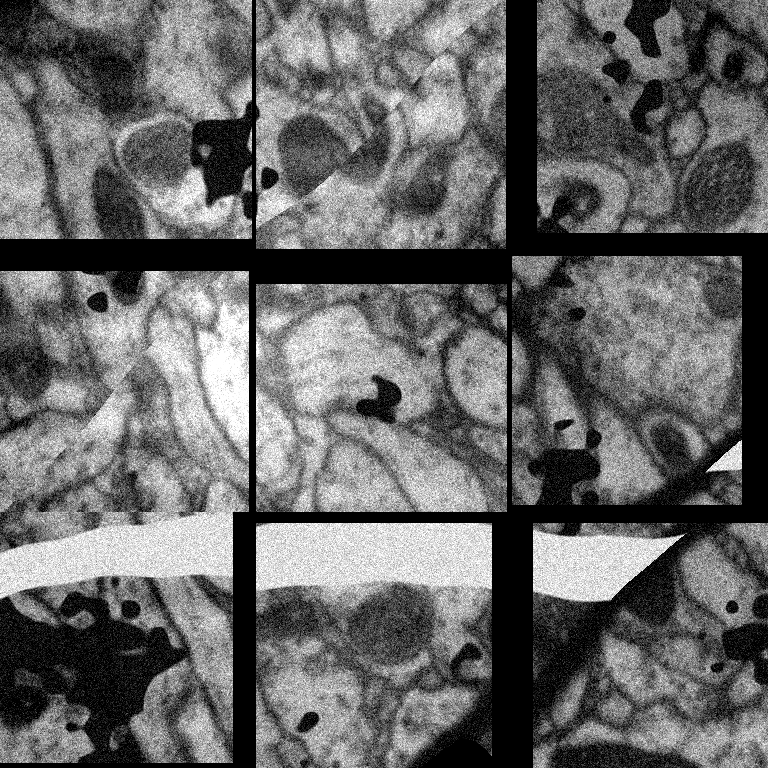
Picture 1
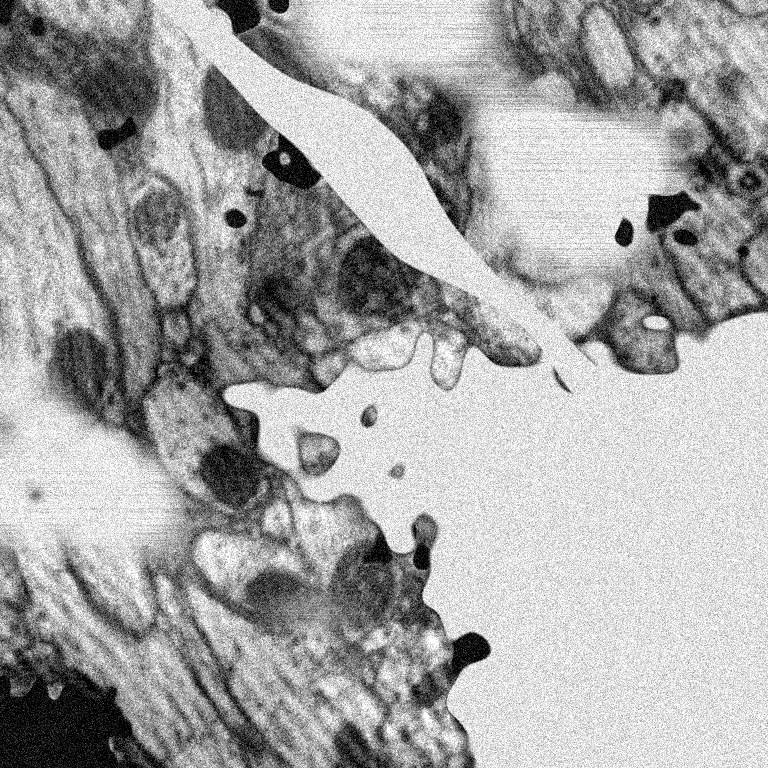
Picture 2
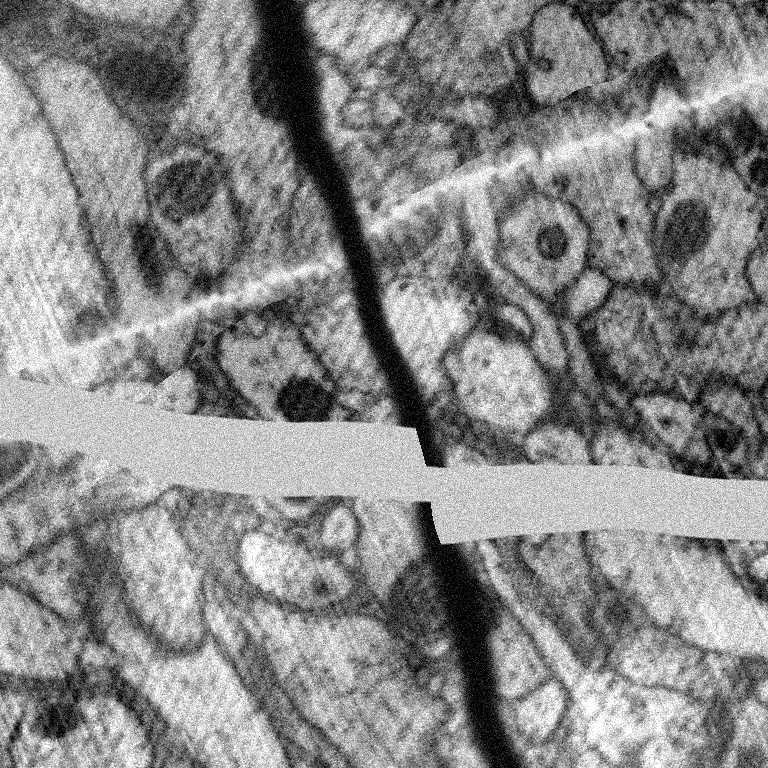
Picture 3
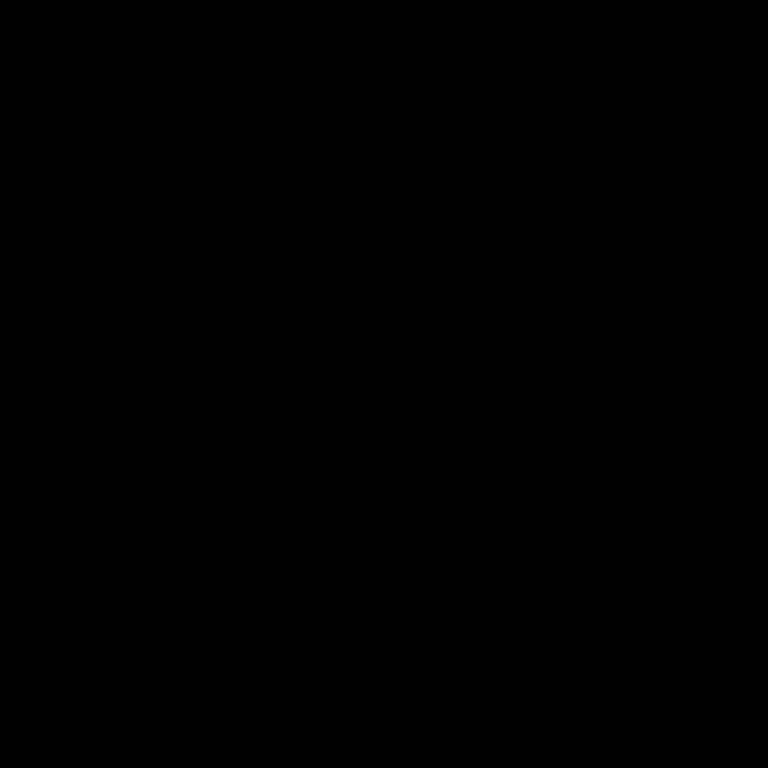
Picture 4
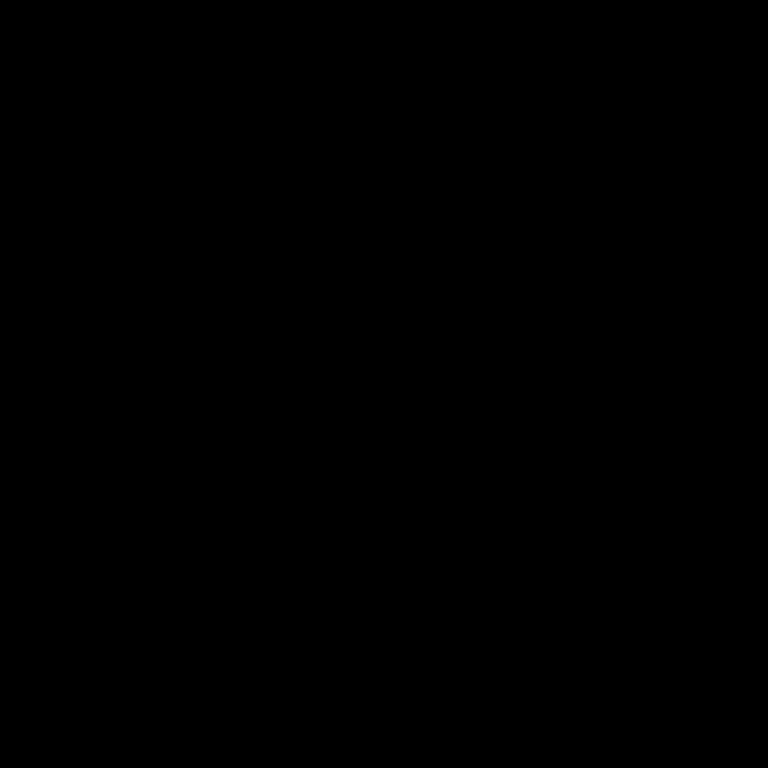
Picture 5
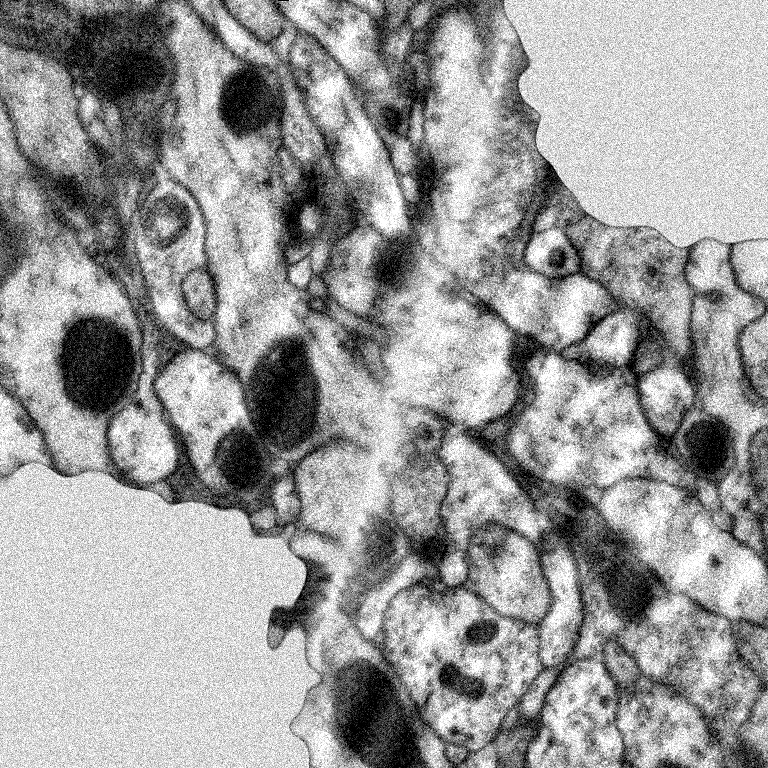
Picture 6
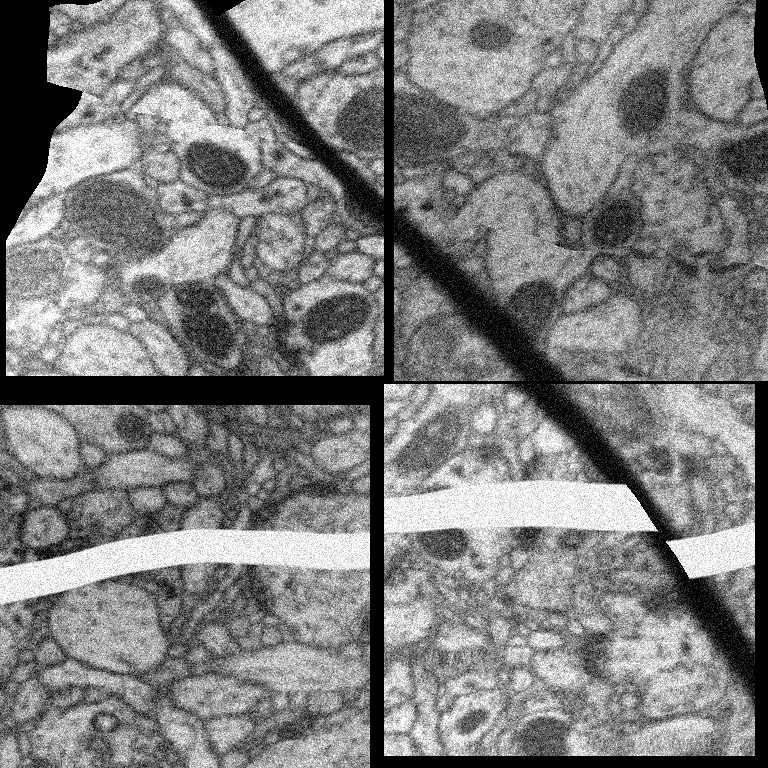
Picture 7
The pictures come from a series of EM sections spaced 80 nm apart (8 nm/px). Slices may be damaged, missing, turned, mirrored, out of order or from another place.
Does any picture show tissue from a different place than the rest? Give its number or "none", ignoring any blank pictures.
7

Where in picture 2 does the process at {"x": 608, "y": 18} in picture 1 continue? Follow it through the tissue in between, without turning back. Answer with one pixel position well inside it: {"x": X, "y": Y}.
{"x": 608, "y": 53}

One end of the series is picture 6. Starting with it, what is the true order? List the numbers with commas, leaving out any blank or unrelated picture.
6, 2, 3, 1

